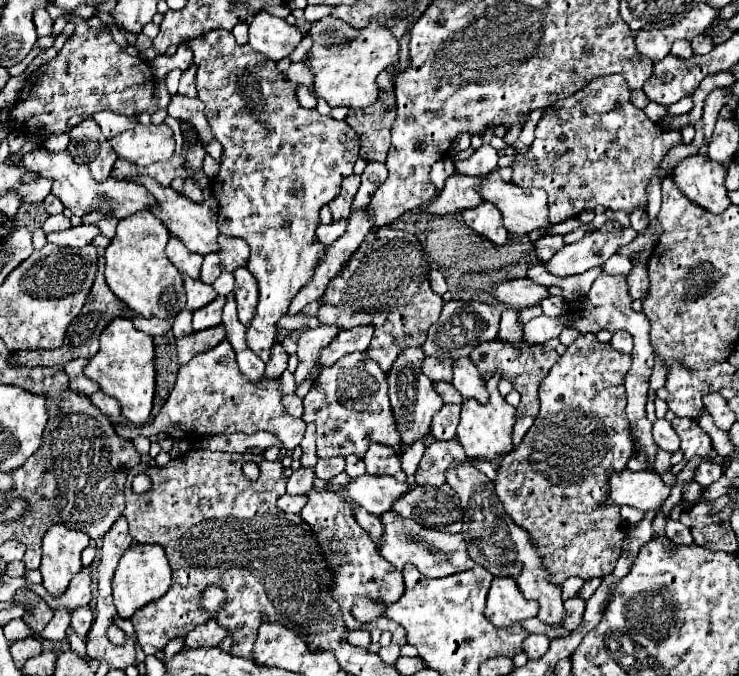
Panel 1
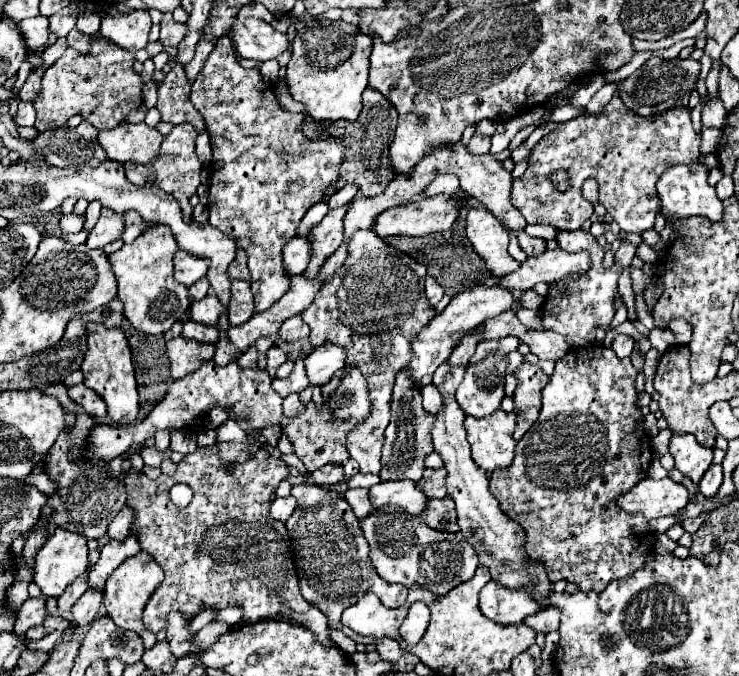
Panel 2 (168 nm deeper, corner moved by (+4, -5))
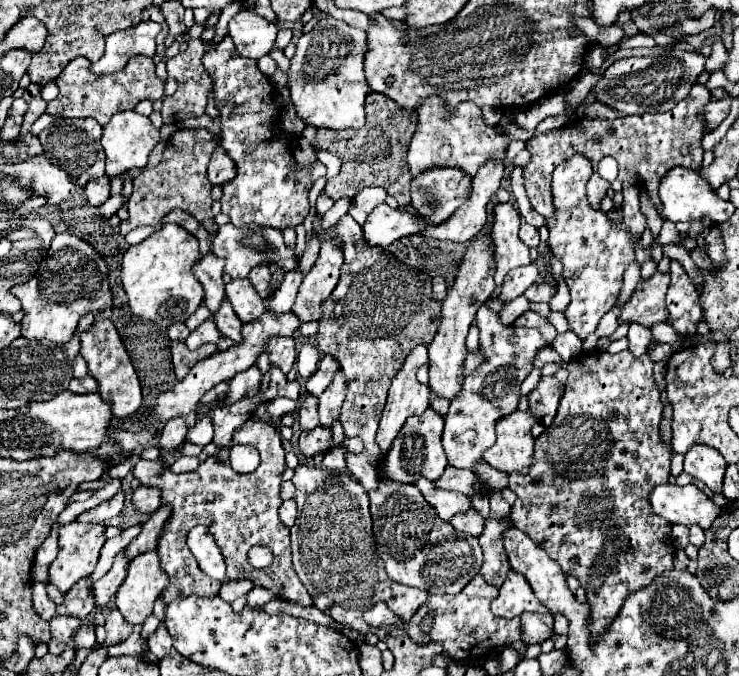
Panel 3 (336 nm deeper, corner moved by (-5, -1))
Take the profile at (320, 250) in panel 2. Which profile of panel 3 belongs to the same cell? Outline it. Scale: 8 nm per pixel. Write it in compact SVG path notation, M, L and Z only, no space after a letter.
M332 240L322 242L318 262L304 276L292 308L300 322L318 322L322 318L322 302L336 288L342 262L344 260L338 252L338 244L334 244Z

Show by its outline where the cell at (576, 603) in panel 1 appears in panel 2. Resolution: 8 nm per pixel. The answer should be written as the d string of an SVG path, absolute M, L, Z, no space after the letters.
M541 608L537 614L533 616L527 616L525 618L525 624L531 626L535 632L553 632L553 630L559 630L559 618L561 618L561 612L559 608Z

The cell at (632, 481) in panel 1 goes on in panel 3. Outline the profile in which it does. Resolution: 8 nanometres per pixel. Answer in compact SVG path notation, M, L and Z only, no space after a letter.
M662 484L654 488L650 502L654 512L670 524L682 524L688 528L696 524L702 530L708 530L722 512L696 484Z

